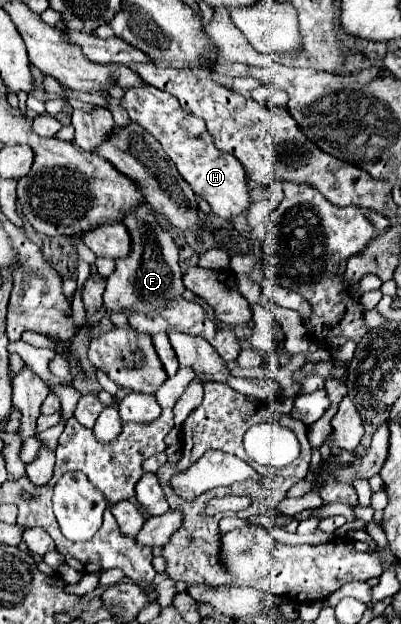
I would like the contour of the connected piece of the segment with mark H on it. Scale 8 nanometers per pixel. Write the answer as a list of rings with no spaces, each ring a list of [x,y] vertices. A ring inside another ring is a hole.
[[[151,85],[133,87],[125,91],[121,99],[121,107],[129,113],[131,121],[141,125],[161,143],[163,151],[175,163],[179,175],[191,185],[193,193],[199,199],[205,199],[209,203],[215,215],[223,219],[231,219],[249,209],[251,199],[247,195],[247,181],[239,161],[227,153],[221,153],[213,145],[213,139],[205,129],[205,121],[183,111],[179,101],[173,95]]]

